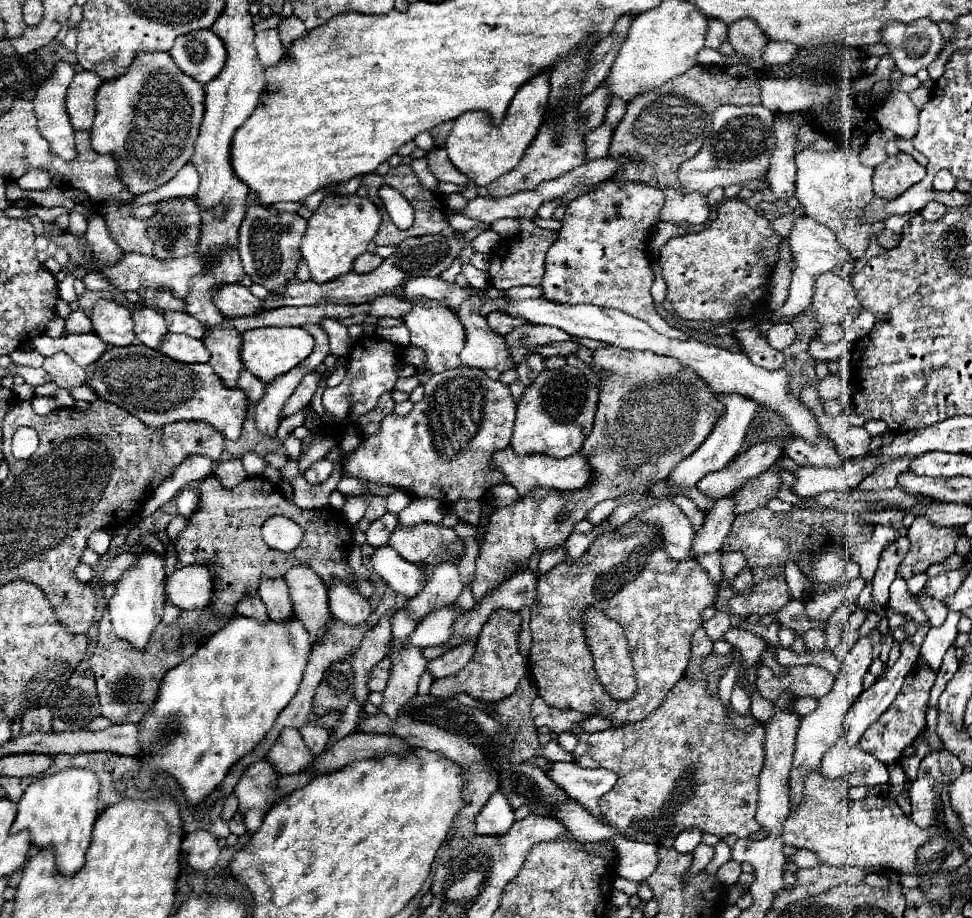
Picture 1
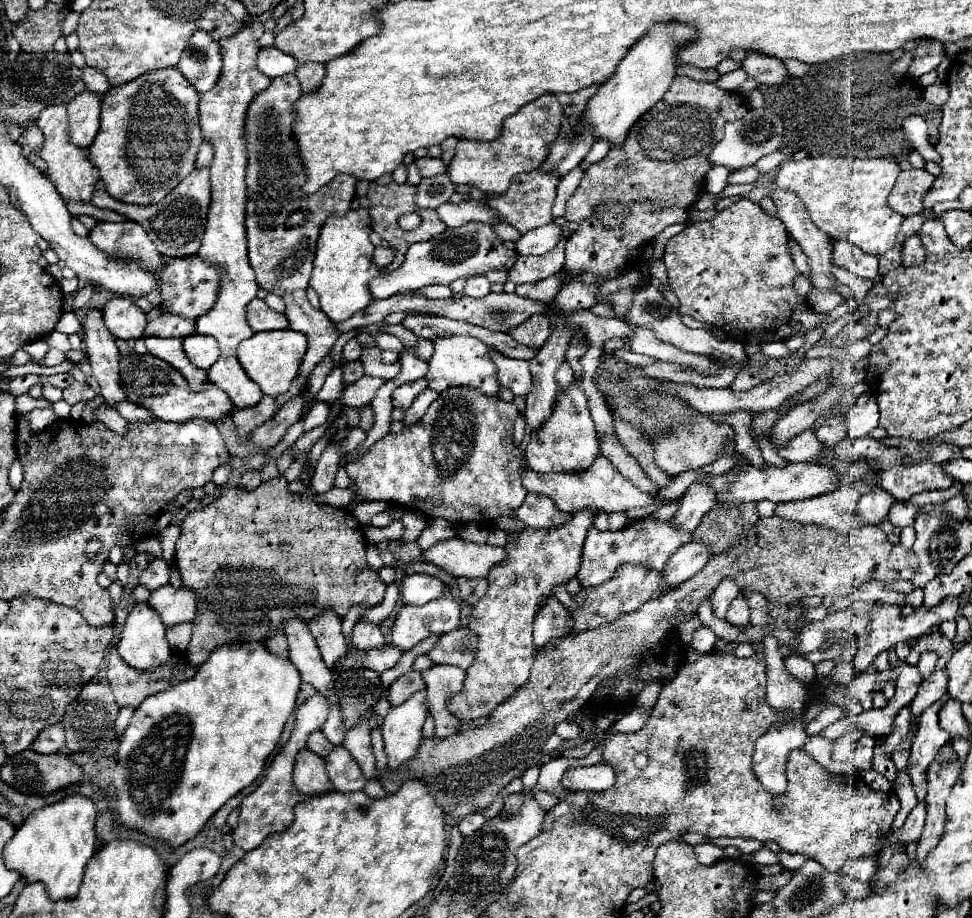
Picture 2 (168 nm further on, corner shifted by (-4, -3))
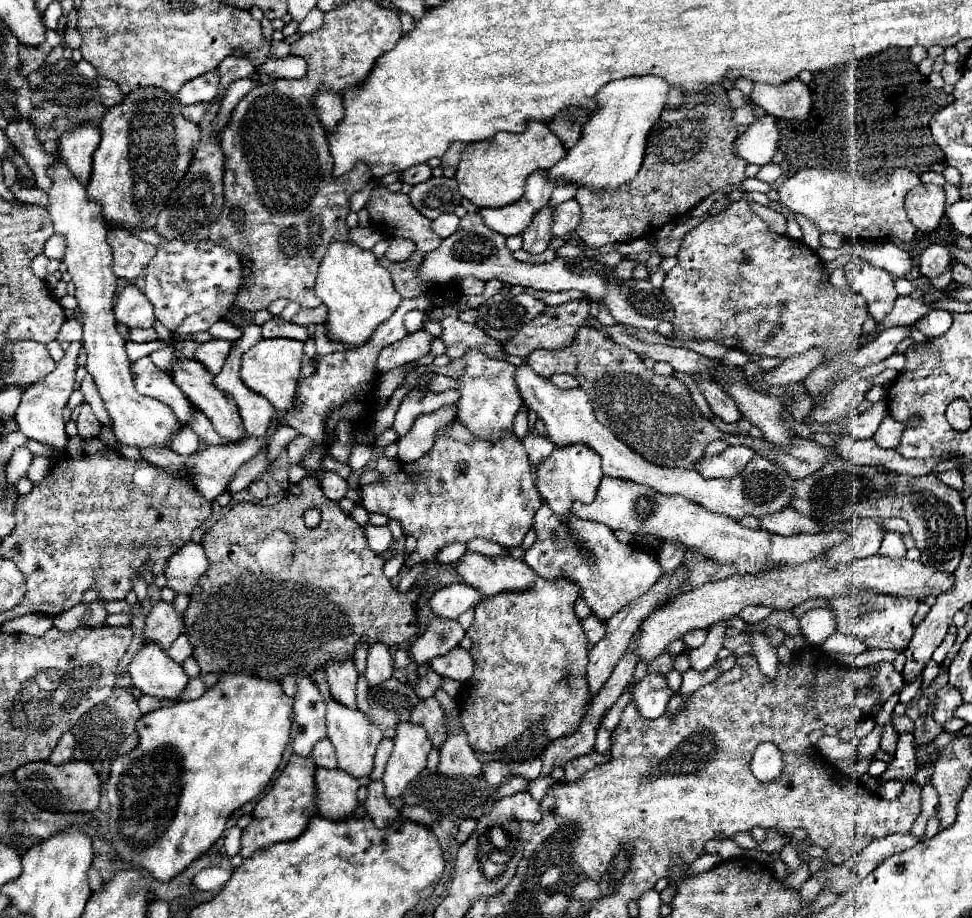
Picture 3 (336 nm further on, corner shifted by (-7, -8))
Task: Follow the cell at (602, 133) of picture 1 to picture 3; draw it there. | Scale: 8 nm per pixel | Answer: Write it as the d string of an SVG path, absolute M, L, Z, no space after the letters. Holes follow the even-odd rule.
M566 200L554 208L552 234L566 236L568 232L572 232L578 226L578 222L580 222L580 204L576 200Z

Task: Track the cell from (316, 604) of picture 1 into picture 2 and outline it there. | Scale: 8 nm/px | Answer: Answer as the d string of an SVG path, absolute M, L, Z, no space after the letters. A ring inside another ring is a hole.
M325 611L321 619L313 619L313 623L309 623L309 629L317 641L325 665L331 671L337 669L347 655L345 637L341 633L341 619L337 619L337 615L333 615L331 611Z

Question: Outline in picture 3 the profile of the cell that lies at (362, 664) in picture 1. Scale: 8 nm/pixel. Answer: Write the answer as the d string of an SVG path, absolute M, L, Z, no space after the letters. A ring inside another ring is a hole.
M370 780L368 784L368 798L366 798L366 812L374 820L378 828L384 828L398 820L398 810L388 804L384 796L382 780Z

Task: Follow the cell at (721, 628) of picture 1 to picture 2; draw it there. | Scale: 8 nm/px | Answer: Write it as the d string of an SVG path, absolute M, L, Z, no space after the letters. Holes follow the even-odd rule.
M737 595L729 607L729 613L727 613L727 621L731 625L737 625L737 627L745 627L749 623L749 605L747 605L747 599L743 595Z

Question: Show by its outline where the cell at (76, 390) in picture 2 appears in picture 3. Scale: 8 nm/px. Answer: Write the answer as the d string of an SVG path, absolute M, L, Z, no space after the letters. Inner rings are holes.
M82 402L82 404L78 406L78 410L80 410L80 414L78 414L78 418L76 418L76 424L78 424L78 434L80 434L80 438L98 436L98 432L100 432L100 430L98 430L98 420L96 420L90 404Z

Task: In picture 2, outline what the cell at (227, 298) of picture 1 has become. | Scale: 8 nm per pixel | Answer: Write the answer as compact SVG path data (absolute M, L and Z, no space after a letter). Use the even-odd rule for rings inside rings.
M255 299L253 305L249 305L247 321L253 327L253 331L273 331L273 329L287 329L289 321L283 313L273 311L263 299Z

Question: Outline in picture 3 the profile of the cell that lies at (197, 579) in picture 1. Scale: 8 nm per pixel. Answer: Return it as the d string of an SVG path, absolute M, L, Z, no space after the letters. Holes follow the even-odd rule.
M156 602L146 618L144 640L158 642L164 650L184 632L184 618L176 612L174 604L170 602Z

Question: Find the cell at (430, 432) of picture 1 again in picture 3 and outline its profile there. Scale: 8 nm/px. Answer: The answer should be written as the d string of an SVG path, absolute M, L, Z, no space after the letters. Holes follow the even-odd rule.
M458 418L452 428L440 428L436 432L432 452L420 460L404 464L398 458L380 456L376 460L376 472L380 480L360 488L364 508L396 518L404 534L416 538L416 550L406 558L404 570L432 560L442 546L456 540L484 538L502 546L520 546L532 528L536 508L542 504L522 440L512 432L504 432L498 442L480 440Z

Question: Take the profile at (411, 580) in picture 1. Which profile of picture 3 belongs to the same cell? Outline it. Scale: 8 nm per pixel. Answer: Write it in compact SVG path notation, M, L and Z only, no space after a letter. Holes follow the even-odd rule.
M454 582L454 584L438 588L430 596L428 606L432 608L432 612L436 616L456 620L462 612L466 612L468 608L476 606L480 600L482 600L482 596L472 586L468 586L464 582Z

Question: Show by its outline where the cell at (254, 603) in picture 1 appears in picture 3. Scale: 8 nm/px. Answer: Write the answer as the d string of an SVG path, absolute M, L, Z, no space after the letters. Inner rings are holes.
M284 676L282 690L284 690L284 694L294 698L294 724L298 726L294 742L292 742L294 754L310 756L312 746L318 740L326 738L326 706L324 706L324 700L322 700L316 684L308 676Z

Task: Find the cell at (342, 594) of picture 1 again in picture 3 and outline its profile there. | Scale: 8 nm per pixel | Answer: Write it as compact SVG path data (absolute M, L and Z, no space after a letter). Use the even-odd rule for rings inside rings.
M376 642L368 646L368 662L364 676L370 686L378 686L382 680L392 676L392 652L386 644Z

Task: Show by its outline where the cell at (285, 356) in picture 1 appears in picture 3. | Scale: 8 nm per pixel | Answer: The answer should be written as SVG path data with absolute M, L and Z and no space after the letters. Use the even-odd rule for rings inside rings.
M270 338L270 340L260 340L256 346L252 346L244 356L242 356L242 368L240 368L240 378L248 388L252 388L256 394L268 398L268 402L276 410L290 410L294 404L296 396L296 386L298 386L298 376L300 376L300 362L302 362L302 348L304 342L300 340L290 340L290 338Z

